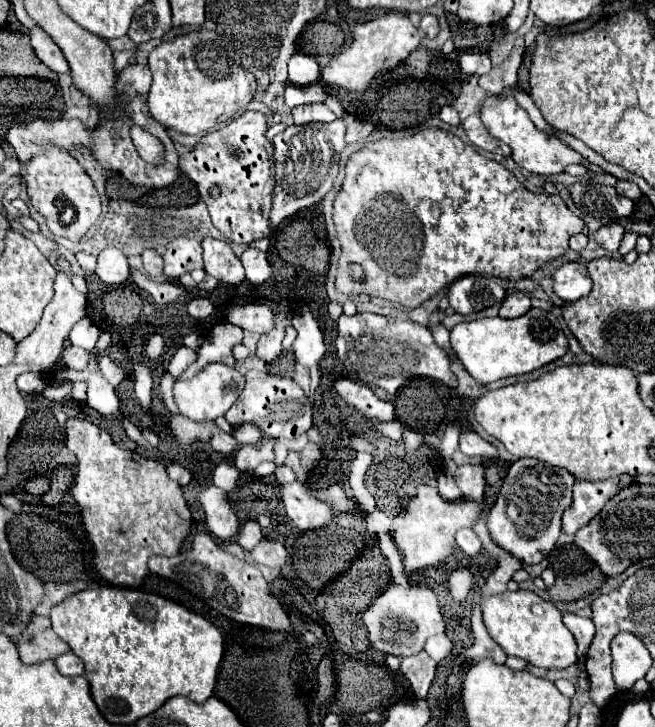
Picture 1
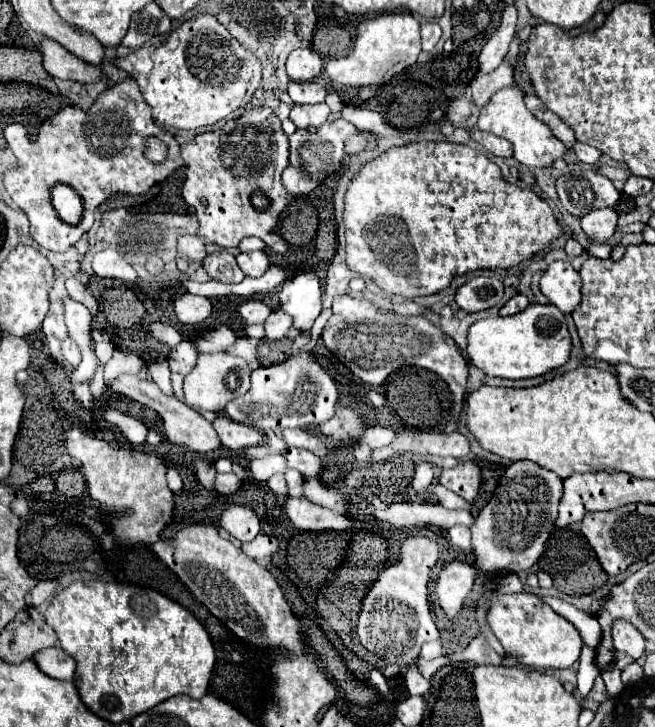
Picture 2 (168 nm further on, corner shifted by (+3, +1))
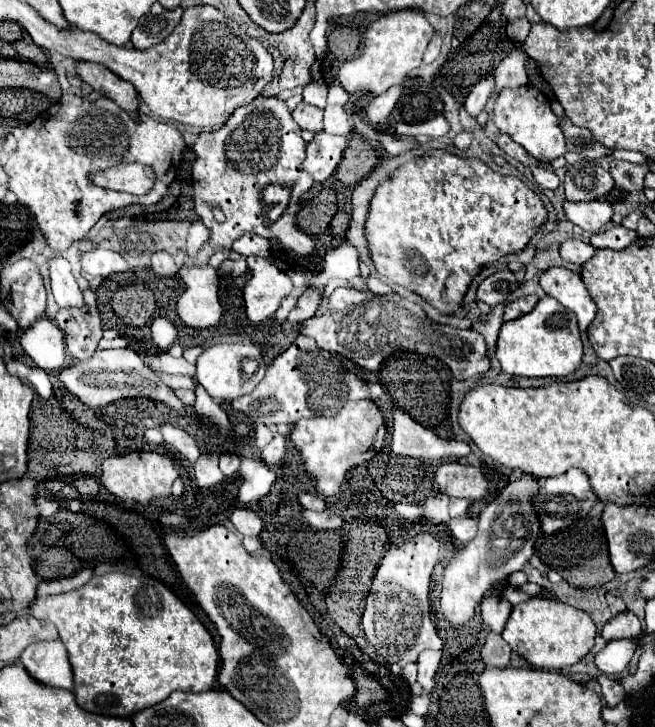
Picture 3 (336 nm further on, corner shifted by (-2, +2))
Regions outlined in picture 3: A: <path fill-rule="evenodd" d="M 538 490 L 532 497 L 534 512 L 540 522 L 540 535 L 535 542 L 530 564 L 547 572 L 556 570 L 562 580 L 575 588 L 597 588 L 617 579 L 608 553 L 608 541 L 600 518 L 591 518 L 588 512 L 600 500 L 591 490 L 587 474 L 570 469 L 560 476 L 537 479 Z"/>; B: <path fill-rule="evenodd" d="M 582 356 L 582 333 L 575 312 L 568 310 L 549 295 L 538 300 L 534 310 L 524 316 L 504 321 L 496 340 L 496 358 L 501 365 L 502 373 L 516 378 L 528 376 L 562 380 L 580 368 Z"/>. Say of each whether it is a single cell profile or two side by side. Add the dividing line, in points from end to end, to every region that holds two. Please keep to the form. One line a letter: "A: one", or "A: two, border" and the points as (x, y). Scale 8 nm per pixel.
A: two, border (587, 515), (576, 518), (550, 534), (540, 532)
B: one

